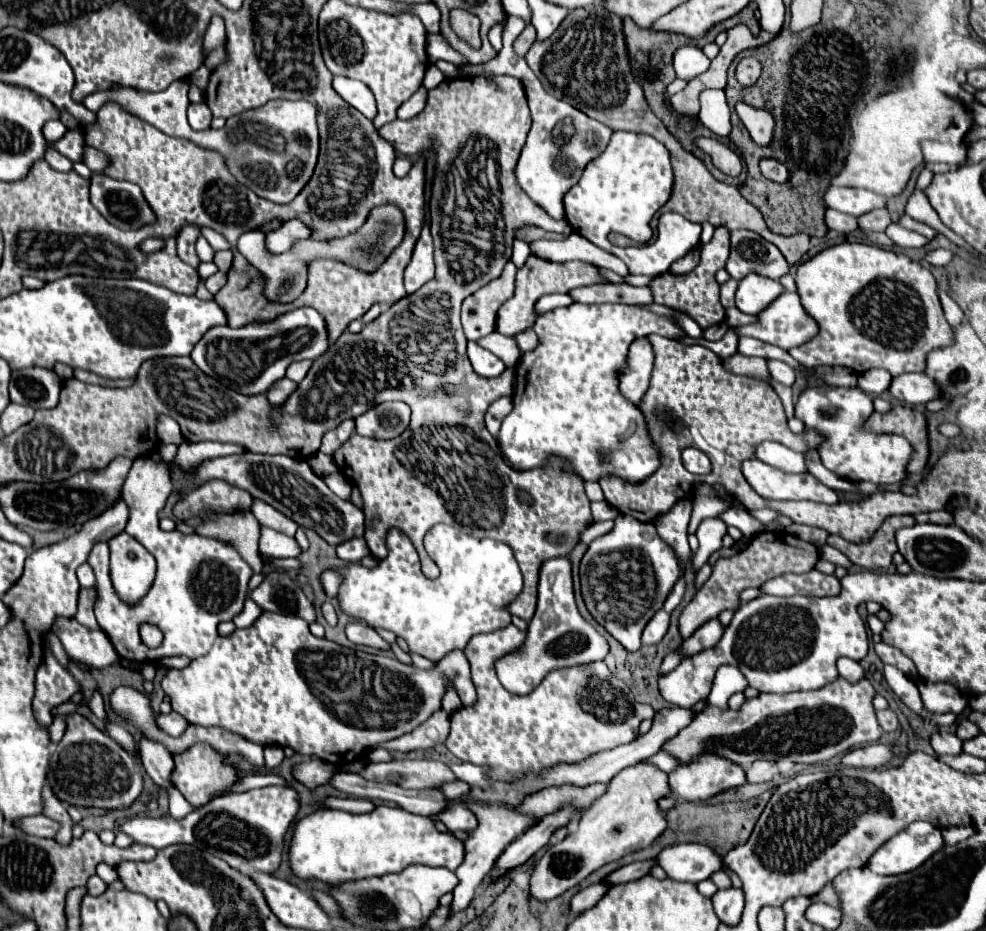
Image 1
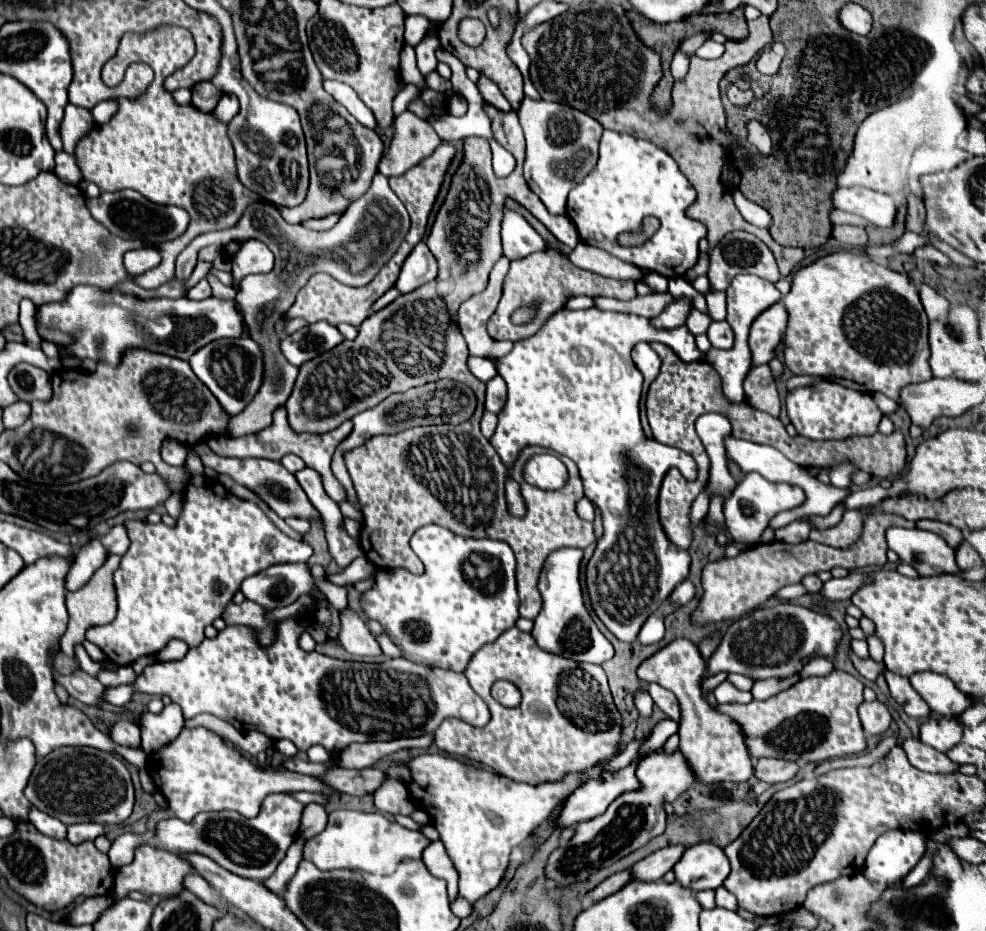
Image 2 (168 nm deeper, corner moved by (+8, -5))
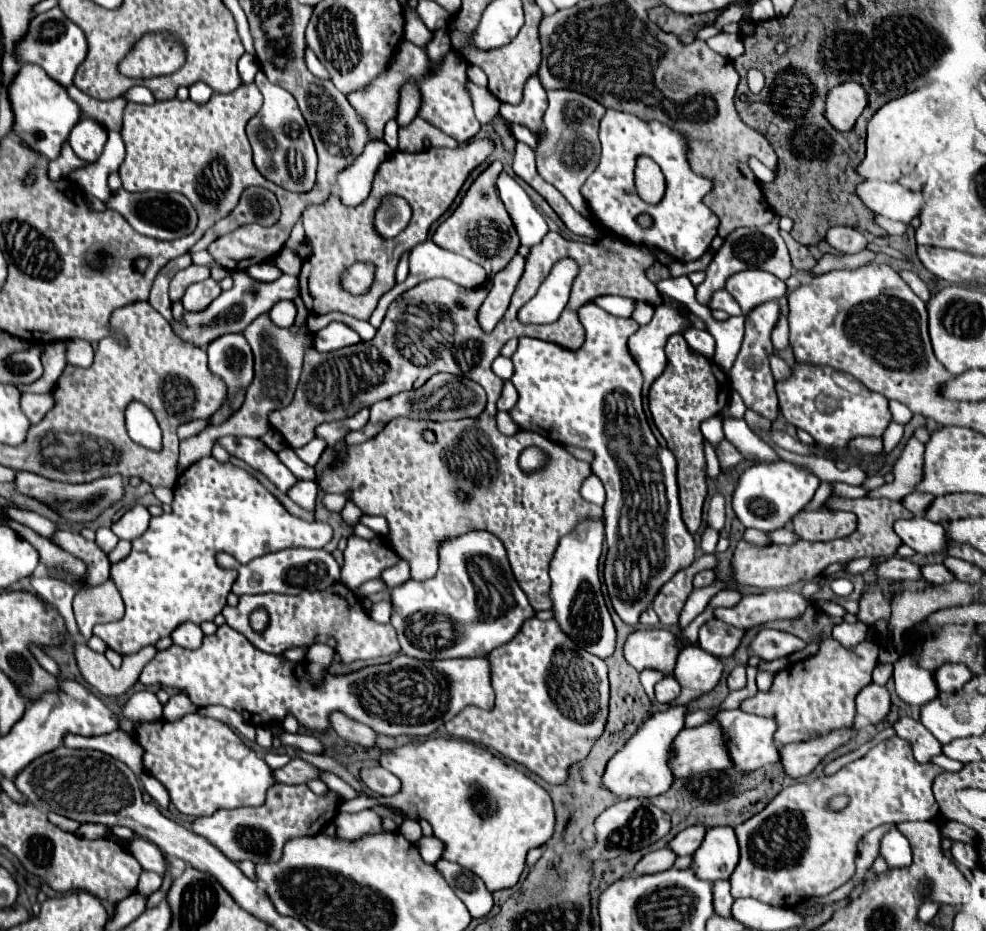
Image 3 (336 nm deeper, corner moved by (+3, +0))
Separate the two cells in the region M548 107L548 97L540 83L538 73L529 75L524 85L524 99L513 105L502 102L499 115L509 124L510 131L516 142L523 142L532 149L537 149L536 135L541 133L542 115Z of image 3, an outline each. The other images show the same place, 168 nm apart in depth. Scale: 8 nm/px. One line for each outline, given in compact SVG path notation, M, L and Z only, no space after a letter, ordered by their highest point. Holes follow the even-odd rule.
M538 73L529 75L524 85L524 99L519 104L513 105L502 102L499 115L506 123L519 123L538 135L542 129L542 115L548 107L548 97L543 85L540 83Z
M510 123L509 124L510 131L514 135L513 137L516 139L516 142L523 142L530 146L532 149L537 149L537 140L536 135L532 134L531 130L529 130L526 126L519 125L519 123Z

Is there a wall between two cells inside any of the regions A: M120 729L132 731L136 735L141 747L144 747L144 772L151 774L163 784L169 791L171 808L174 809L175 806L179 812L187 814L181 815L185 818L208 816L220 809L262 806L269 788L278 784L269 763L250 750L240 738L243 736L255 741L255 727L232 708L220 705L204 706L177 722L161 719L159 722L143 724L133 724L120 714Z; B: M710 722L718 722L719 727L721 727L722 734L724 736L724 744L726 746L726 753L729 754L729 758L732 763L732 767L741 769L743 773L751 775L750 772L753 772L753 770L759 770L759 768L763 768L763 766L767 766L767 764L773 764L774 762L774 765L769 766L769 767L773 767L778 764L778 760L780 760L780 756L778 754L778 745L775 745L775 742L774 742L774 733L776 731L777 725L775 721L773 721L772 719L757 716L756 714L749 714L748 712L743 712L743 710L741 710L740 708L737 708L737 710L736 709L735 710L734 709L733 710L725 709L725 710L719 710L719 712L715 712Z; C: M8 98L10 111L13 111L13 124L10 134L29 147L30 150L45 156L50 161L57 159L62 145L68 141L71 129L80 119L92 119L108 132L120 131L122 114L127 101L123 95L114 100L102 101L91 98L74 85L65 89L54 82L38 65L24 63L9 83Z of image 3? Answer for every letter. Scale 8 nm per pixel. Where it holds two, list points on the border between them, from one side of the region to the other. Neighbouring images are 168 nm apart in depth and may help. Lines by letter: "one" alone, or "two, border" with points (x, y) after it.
A: two, border (196, 713), (218, 719), (241, 735)
B: one
C: two, border (67, 89), (67, 94), (79, 109), (80, 118)

